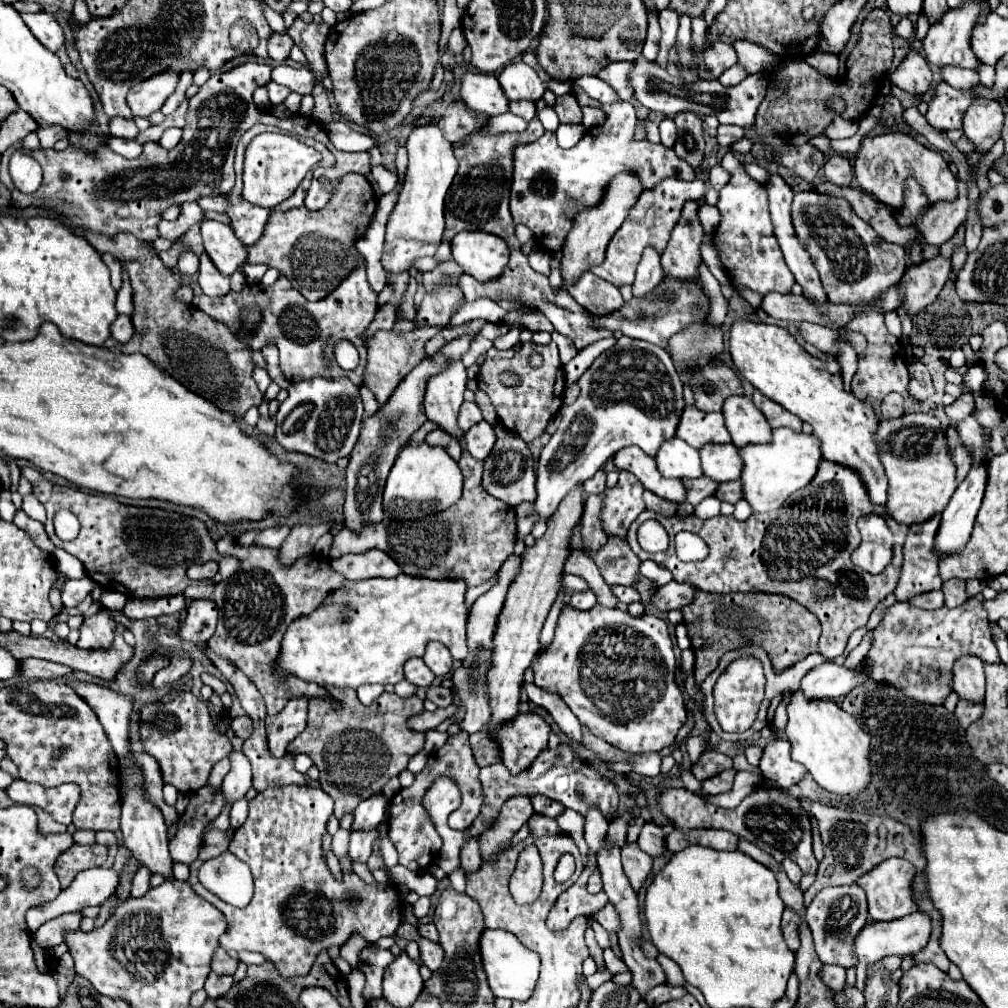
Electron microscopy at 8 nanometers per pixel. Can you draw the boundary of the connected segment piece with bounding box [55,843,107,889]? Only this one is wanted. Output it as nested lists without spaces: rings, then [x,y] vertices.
[[[93,843],[93,845],[69,847],[65,853],[59,855],[59,859],[55,863],[55,873],[59,877],[61,887],[65,889],[79,871],[103,865],[105,859],[107,859],[107,847],[105,845]]]

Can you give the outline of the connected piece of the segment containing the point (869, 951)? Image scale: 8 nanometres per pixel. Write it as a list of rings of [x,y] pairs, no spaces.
[[[911,913],[907,917],[901,917],[901,919],[895,919],[895,921],[889,921],[889,923],[883,923],[883,921],[873,921],[873,923],[867,923],[857,935],[855,935],[855,941],[851,945],[851,953],[853,953],[853,959],[857,961],[856,967],[856,984],[855,986],[862,993],[865,988],[865,969],[869,965],[873,965],[875,961],[887,957],[887,955],[899,955],[899,957],[905,957],[905,955],[915,955],[917,951],[921,951],[927,941],[929,941],[929,935],[931,935],[931,919],[925,915],[925,913]]]

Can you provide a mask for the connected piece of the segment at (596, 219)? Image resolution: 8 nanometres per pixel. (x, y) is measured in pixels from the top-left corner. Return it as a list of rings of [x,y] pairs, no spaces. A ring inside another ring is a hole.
[[[621,171],[617,173],[609,185],[605,187],[599,203],[595,207],[587,207],[583,209],[575,221],[573,221],[573,229],[569,231],[565,245],[563,245],[563,259],[561,259],[561,275],[565,279],[565,283],[573,283],[573,279],[581,273],[585,273],[589,267],[601,263],[605,259],[605,247],[609,243],[609,239],[613,237],[613,233],[621,227],[621,223],[625,221],[629,209],[633,207],[633,203],[639,199],[643,191],[641,179],[637,173],[633,171]]]

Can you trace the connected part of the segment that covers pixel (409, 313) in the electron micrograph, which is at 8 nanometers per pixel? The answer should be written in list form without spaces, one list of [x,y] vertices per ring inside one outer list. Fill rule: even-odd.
[[[411,277],[409,281],[409,287],[401,299],[401,305],[399,305],[399,315],[403,315],[405,319],[415,319],[415,305],[413,305],[413,295],[417,291],[417,281]]]

